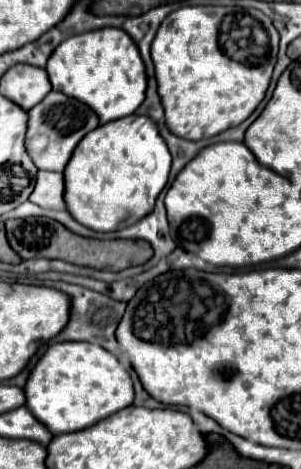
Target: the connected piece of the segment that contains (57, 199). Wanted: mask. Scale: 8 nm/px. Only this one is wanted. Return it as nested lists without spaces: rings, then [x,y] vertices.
[[[38,169],[30,201],[44,209],[64,209],[63,171]]]

